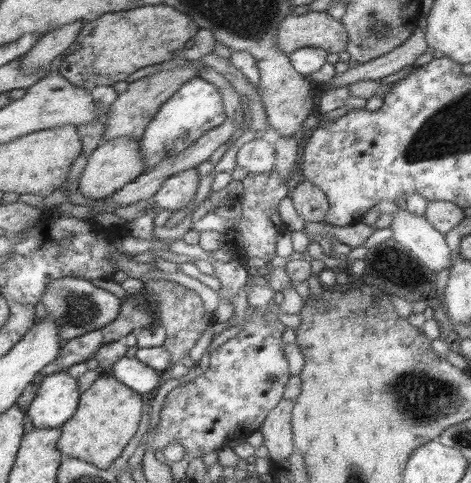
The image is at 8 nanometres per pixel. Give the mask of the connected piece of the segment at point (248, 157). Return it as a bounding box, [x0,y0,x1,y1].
[237,138,276,174]

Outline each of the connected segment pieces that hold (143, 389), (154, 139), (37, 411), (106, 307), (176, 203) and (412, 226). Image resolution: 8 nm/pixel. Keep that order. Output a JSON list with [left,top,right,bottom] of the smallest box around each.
[[112,357,163,398],[139,77,227,173],[27,372,81,428],[41,277,124,342],[150,168,199,212],[390,209,451,273]]

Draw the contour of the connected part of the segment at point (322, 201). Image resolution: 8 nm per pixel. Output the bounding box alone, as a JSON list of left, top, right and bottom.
[289,181,330,222]

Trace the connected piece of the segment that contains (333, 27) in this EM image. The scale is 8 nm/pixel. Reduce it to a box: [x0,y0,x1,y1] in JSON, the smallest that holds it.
[275,11,348,55]

